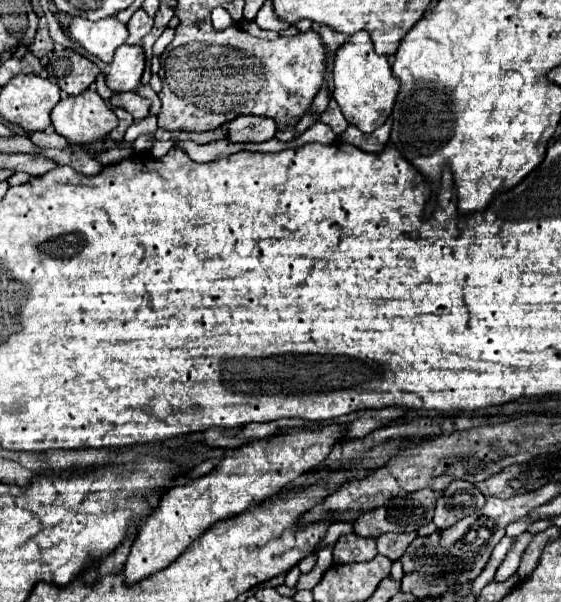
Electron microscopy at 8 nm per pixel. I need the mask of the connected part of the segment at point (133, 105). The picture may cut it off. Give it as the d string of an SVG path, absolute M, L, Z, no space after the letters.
M130 90L130 92L116 92L112 98L110 98L110 104L114 106L114 108L124 108L124 110L128 110L132 116L134 116L134 120L138 122L138 120L144 120L150 112L150 100L148 98L142 98L136 90Z

